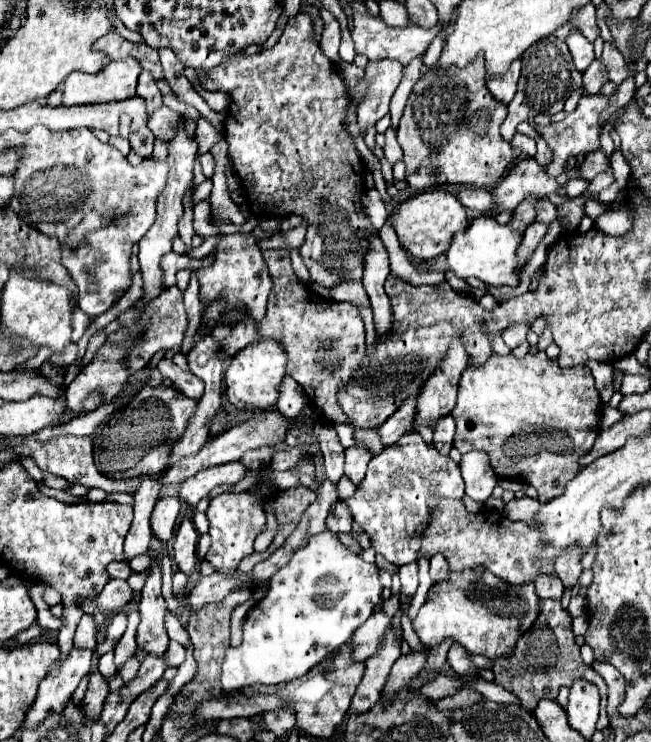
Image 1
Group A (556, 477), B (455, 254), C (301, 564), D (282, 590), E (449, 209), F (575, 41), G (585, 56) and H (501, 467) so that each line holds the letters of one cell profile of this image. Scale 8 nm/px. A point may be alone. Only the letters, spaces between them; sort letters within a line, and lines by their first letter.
A H
B
C D
E
F G

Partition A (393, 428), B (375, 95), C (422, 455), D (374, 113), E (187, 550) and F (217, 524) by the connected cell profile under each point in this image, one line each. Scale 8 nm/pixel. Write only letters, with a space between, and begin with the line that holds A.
A
B D
C
E
F

